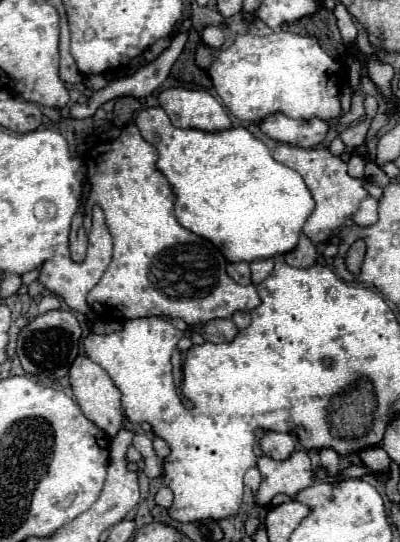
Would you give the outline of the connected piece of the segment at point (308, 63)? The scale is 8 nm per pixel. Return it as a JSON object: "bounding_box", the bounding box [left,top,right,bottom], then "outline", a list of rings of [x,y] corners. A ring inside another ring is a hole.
{"bounding_box":[209,30,343,128],"outline":[[[277,30],[271,36],[263,36],[263,38],[255,34],[237,36],[231,48],[219,52],[213,66],[209,68],[209,76],[225,106],[231,110],[235,118],[243,122],[259,122],[271,112],[281,112],[289,118],[299,118],[299,120],[321,118],[323,122],[327,122],[329,128],[333,128],[341,118],[339,90],[341,90],[343,68],[335,58],[331,58],[321,48],[315,36],[299,36],[289,30]]]}

